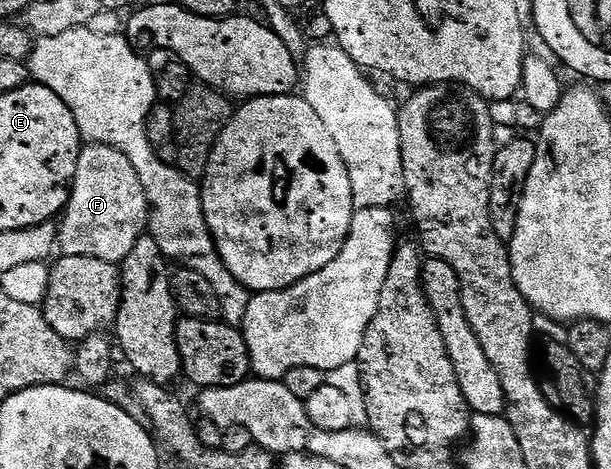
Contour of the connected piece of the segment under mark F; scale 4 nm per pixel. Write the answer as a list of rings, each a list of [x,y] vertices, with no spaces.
[[[92,142],[84,145],[79,151],[75,181],[71,184],[71,199],[58,223],[59,240],[57,250],[62,257],[89,256],[93,260],[105,260],[121,264],[129,252],[133,252],[133,244],[141,240],[149,230],[151,205],[147,202],[145,188],[141,188],[141,176],[137,176],[137,168],[121,152],[112,146]]]

